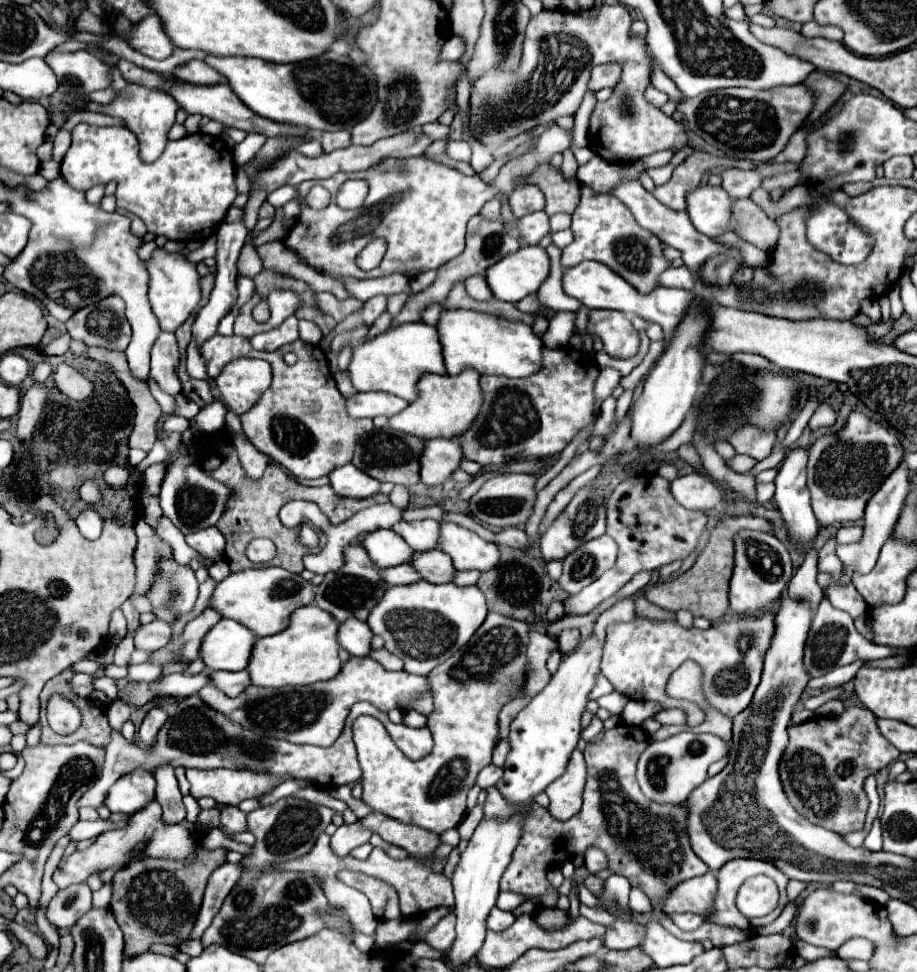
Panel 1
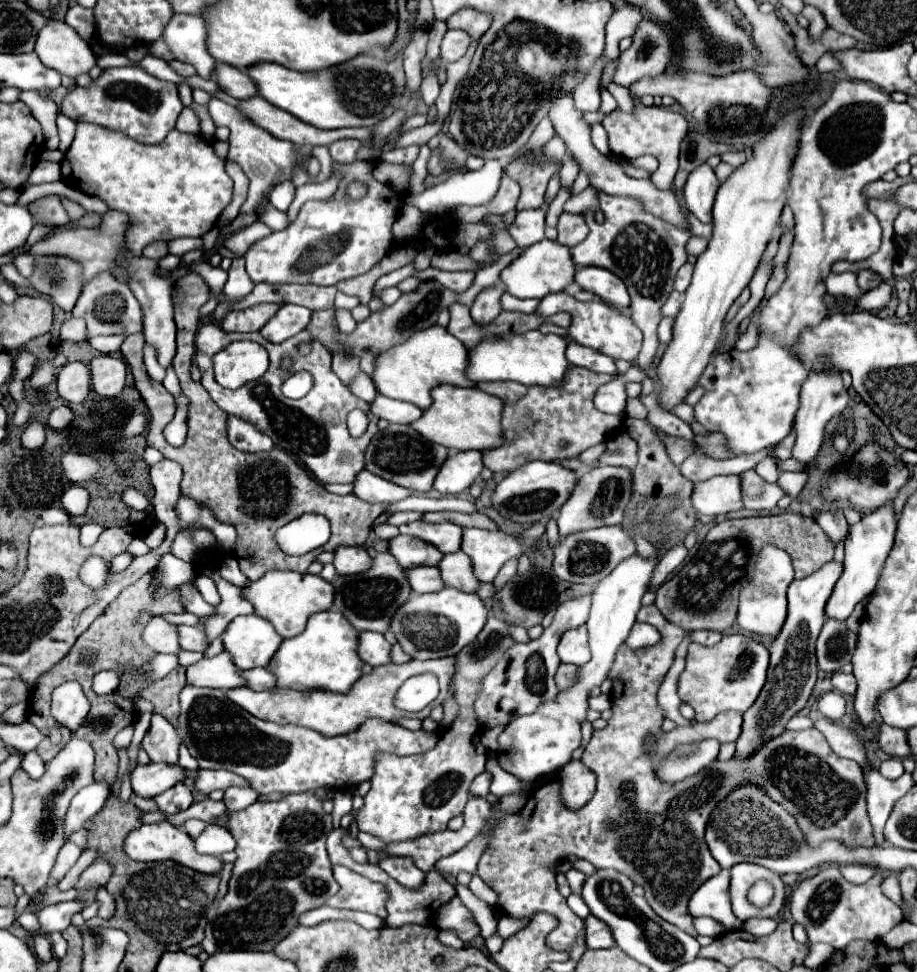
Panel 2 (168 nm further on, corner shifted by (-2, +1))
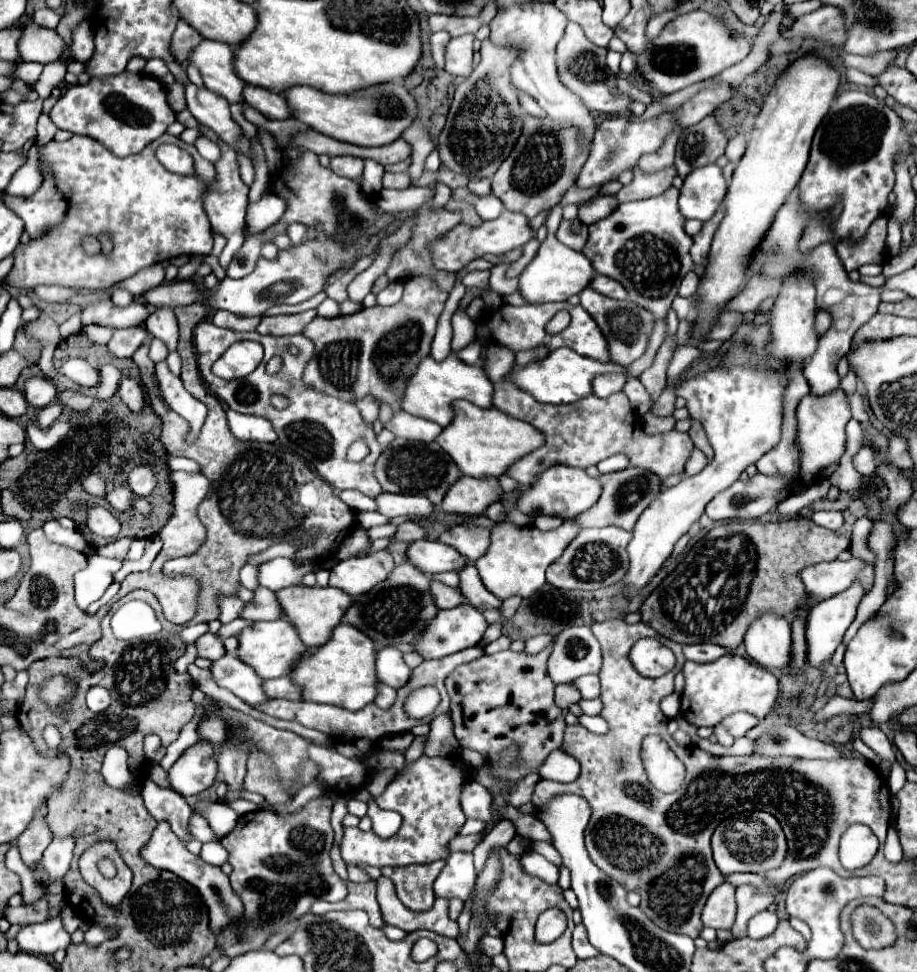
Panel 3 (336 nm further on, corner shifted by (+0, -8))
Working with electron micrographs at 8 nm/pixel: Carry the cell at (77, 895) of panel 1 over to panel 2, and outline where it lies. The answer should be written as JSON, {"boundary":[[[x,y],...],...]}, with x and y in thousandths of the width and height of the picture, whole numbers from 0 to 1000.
{"boundary":[[[79,925],[79,927],[70,927],[70,929],[59,929],[48,933],[41,939],[44,952],[46,952],[46,962],[55,962],[59,958],[70,958],[76,954],[76,945],[81,939],[87,939],[92,935],[92,927],[87,925]]]}

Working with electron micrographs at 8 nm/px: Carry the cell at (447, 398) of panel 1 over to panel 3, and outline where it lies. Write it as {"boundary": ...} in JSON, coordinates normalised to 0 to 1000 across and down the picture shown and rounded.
{"boundary":[[[499,412],[495,414],[495,424],[497,428],[493,436],[482,442],[475,455],[493,469],[506,490],[547,492],[565,471],[571,471],[574,467],[582,465],[587,459],[593,457],[595,451],[591,442],[585,442],[580,436],[563,432],[541,420],[528,422],[508,412]]]}

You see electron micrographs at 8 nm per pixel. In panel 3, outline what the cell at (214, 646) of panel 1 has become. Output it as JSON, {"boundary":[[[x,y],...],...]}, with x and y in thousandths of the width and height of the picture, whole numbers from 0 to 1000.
{"boundary":[[[310,636],[299,638],[299,640],[279,640],[266,646],[266,654],[262,652],[262,667],[260,667],[262,679],[273,683],[281,691],[281,695],[288,700],[314,695],[321,689],[323,681],[338,673],[340,673],[340,667],[329,663],[325,650],[321,648],[321,642]]]}

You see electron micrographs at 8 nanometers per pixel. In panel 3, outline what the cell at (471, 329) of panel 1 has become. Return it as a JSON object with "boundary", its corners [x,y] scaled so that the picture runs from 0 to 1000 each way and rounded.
{"boundary":[[[609,358],[598,364],[598,368],[576,374],[574,379],[561,381],[556,387],[556,393],[567,397],[569,401],[578,403],[587,414],[598,414],[598,416],[622,416],[632,409],[639,409],[646,405],[646,391],[654,385],[678,385],[683,379],[670,372],[652,372],[648,368],[639,368],[628,364],[622,358]]]}

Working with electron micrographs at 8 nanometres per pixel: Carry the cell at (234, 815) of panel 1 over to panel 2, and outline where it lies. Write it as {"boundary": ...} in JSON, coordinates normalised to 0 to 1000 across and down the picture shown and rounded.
{"boundary":[[[251,810],[244,814],[244,828],[251,836],[257,836],[262,832],[268,832],[281,822],[279,814],[275,810]]]}

